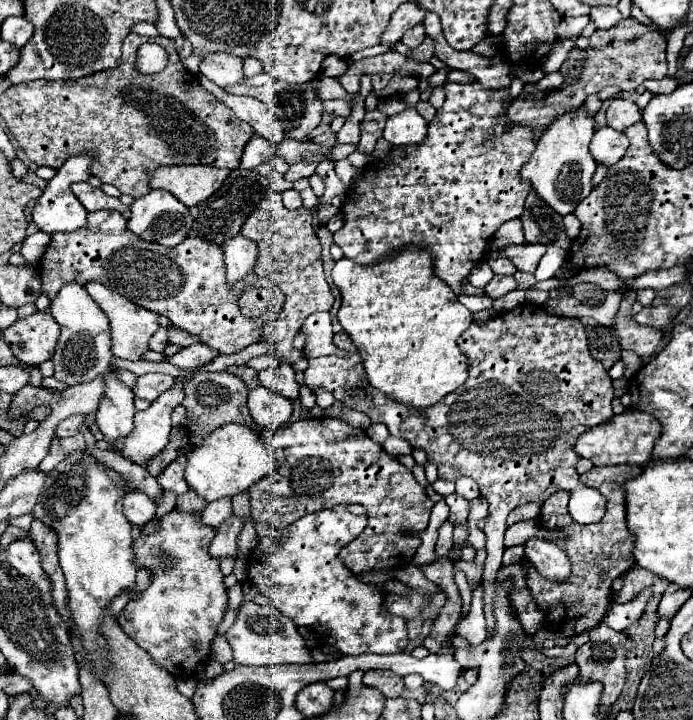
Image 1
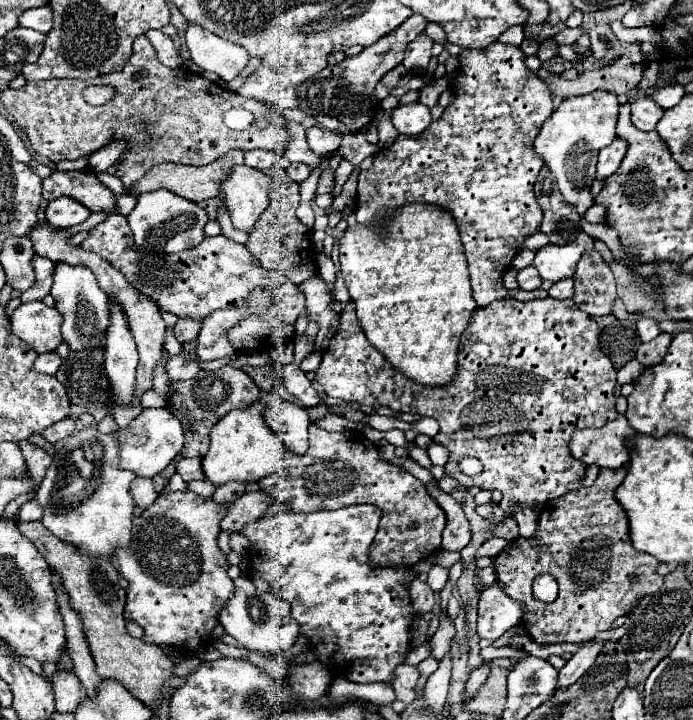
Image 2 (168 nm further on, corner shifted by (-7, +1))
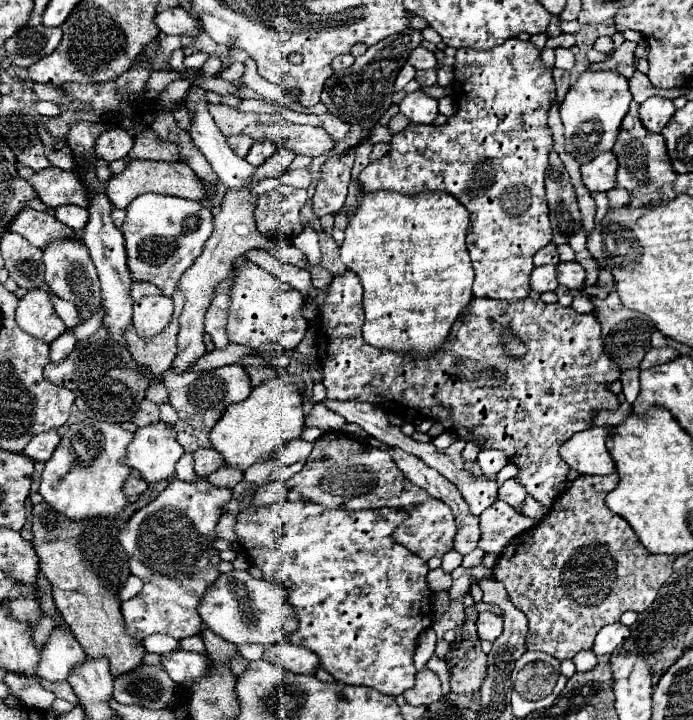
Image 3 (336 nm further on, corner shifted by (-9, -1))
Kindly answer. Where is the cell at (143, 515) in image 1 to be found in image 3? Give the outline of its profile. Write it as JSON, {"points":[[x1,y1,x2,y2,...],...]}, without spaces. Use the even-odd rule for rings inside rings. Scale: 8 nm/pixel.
{"points":[[132,470,130,472,130,478,128,478,128,482,126,482,126,486,124,486,124,492,128,494,128,496,140,496,140,494,144,494,148,490,148,482,140,476,140,472,136,472,136,470]]}

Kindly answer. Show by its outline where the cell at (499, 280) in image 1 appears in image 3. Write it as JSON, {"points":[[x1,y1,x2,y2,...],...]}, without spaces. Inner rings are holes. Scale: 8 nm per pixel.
{"points":[[538,266,532,270,530,276,530,288,536,292,548,292,556,290,558,280,556,280,556,268,554,266]]}

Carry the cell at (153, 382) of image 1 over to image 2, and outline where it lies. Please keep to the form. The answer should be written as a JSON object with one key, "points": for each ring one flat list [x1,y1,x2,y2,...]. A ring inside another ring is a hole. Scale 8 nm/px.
{"points":[[172,356,168,360,168,376,170,380,190,380,200,372,200,362,184,356]]}

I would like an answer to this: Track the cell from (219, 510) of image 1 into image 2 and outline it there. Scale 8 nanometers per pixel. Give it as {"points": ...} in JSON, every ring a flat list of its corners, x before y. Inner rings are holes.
{"points":[[226,482,214,490,216,502,236,502,246,492,246,486,242,482]]}

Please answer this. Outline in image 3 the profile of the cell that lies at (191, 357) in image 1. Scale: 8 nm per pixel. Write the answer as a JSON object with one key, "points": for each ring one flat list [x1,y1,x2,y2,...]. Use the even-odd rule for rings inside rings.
{"points":[[224,280,218,290,216,290,216,296,206,312,206,320,204,320,204,326,206,326,206,334,212,338,214,346,216,348,224,348,228,346,228,336,226,336,226,316,228,316,228,296,226,296,226,286,228,286,228,280]]}

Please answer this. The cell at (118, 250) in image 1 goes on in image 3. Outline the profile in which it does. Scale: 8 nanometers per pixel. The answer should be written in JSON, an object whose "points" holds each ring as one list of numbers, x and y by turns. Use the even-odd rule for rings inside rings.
{"points":[[246,256,236,258,232,264,228,296,228,338,234,344,254,348,256,352,290,352,300,344,308,330,308,320,302,316,304,296,288,282,276,278,272,272,252,264]]}

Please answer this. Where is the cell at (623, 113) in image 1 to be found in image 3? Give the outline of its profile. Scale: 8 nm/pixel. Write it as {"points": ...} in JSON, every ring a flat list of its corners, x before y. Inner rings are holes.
{"points":[[648,98,646,102,640,104,640,122,644,124,646,130,650,132,660,132,672,114,676,112,672,100,668,98]]}

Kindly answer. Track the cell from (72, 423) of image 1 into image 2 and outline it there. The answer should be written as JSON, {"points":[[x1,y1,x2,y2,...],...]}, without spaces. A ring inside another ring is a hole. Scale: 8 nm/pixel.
{"points":[[64,418,62,422,58,422,58,424,54,424,54,426,46,428,46,430,42,430,40,434,42,434,42,438,46,438,46,442,54,444,54,442,58,442,58,440,70,436,74,430,76,430,76,424,74,424,72,420,68,420,68,418]]}

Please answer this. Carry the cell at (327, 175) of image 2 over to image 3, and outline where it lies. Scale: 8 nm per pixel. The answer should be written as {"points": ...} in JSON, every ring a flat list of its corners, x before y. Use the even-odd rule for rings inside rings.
{"points":[[348,150,346,154,330,158,322,166,320,182,318,182,316,194,314,194,316,216,334,214,344,206,346,194,348,194,348,184,350,184,352,164,354,164,354,150]]}

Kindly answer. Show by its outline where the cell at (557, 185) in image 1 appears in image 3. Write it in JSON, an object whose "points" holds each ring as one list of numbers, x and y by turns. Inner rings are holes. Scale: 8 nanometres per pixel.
{"points":[[584,72,580,80,568,90,564,102,560,104,560,118,564,126,564,152,574,156,580,164,594,160,594,156,604,150,612,150,616,136,620,134,620,124,628,112,632,94,628,90,628,80,616,72]]}

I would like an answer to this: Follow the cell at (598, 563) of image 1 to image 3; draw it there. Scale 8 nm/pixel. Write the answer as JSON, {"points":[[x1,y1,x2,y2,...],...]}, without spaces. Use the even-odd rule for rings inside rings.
{"points":[[618,474,610,476,582,476,566,486,556,498,550,512,530,530,516,536,498,556,492,574,504,584,510,602,520,608,528,618,526,650,538,650,554,656,556,660,574,658,580,650,590,650,600,628,614,624,628,610,644,612,656,598,660,586,672,574,670,556,650,554,632,532,630,524,612,514,606,506,606,494,618,484]]}

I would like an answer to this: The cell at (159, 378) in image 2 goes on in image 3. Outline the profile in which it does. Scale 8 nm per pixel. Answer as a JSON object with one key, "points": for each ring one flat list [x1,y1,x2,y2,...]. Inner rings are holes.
{"points":[[142,194,128,204,122,234,126,240,132,280,155,284,160,286,164,296,172,296,178,288,182,272,200,256,204,242,212,234,212,212,200,202,160,194]]}

